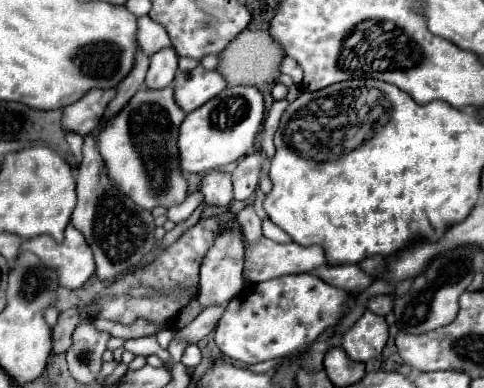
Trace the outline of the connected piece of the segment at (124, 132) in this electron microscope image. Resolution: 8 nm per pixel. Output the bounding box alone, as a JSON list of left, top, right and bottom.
[98,87,188,211]

